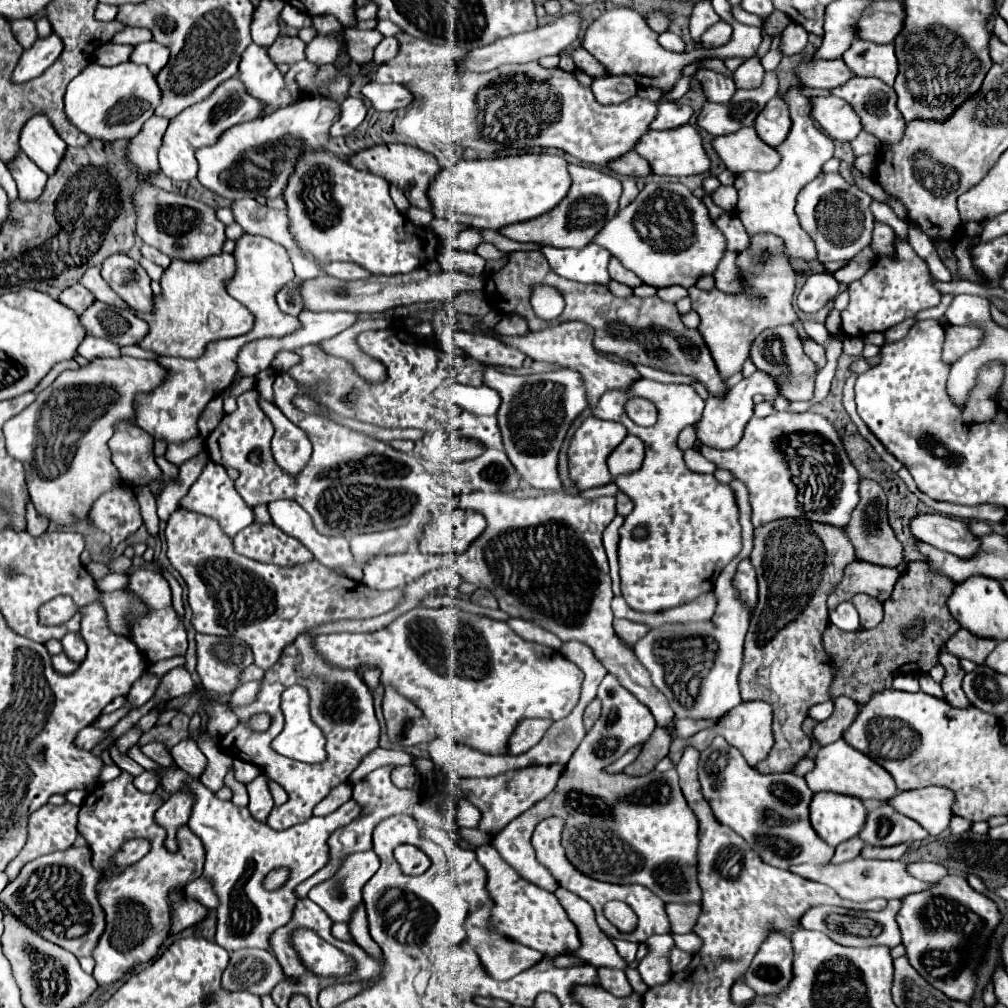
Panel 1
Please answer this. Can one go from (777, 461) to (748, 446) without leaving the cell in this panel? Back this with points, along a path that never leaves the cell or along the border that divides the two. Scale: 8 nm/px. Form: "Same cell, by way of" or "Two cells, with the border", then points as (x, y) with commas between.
Same cell, by way of (762, 454)

